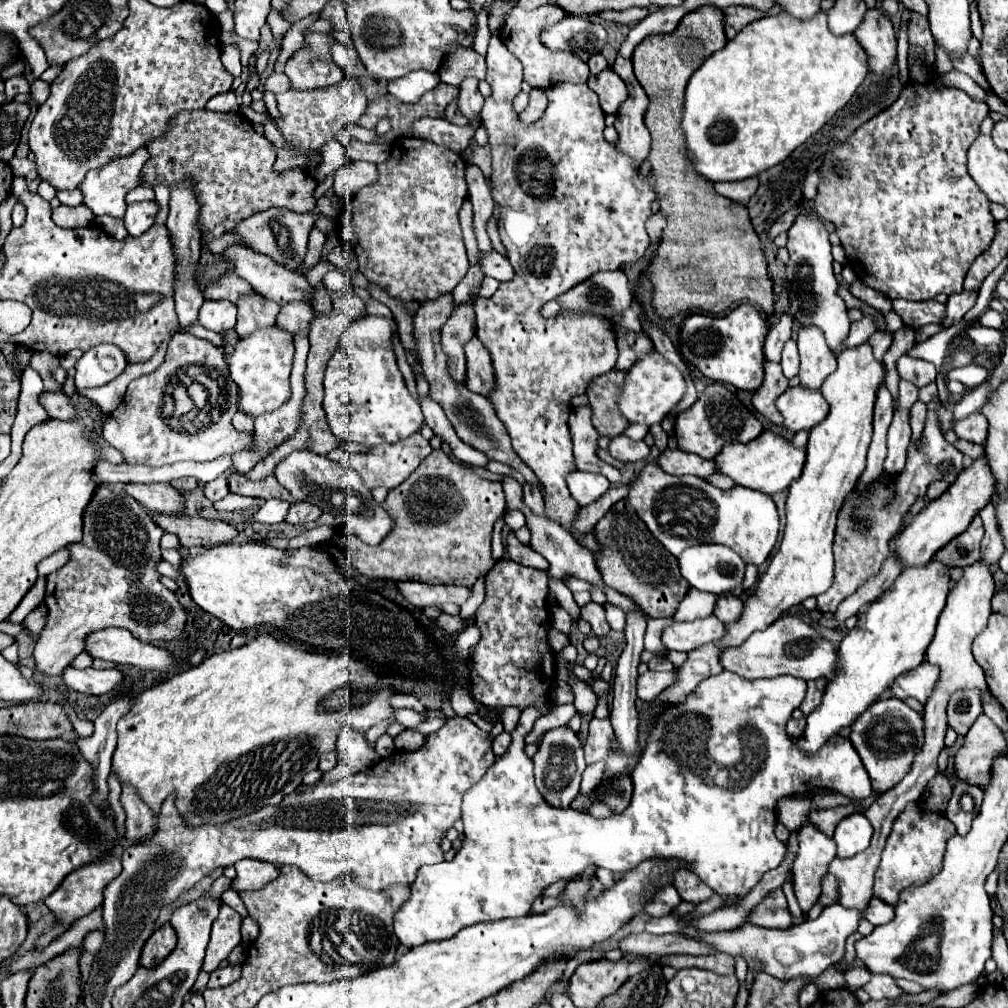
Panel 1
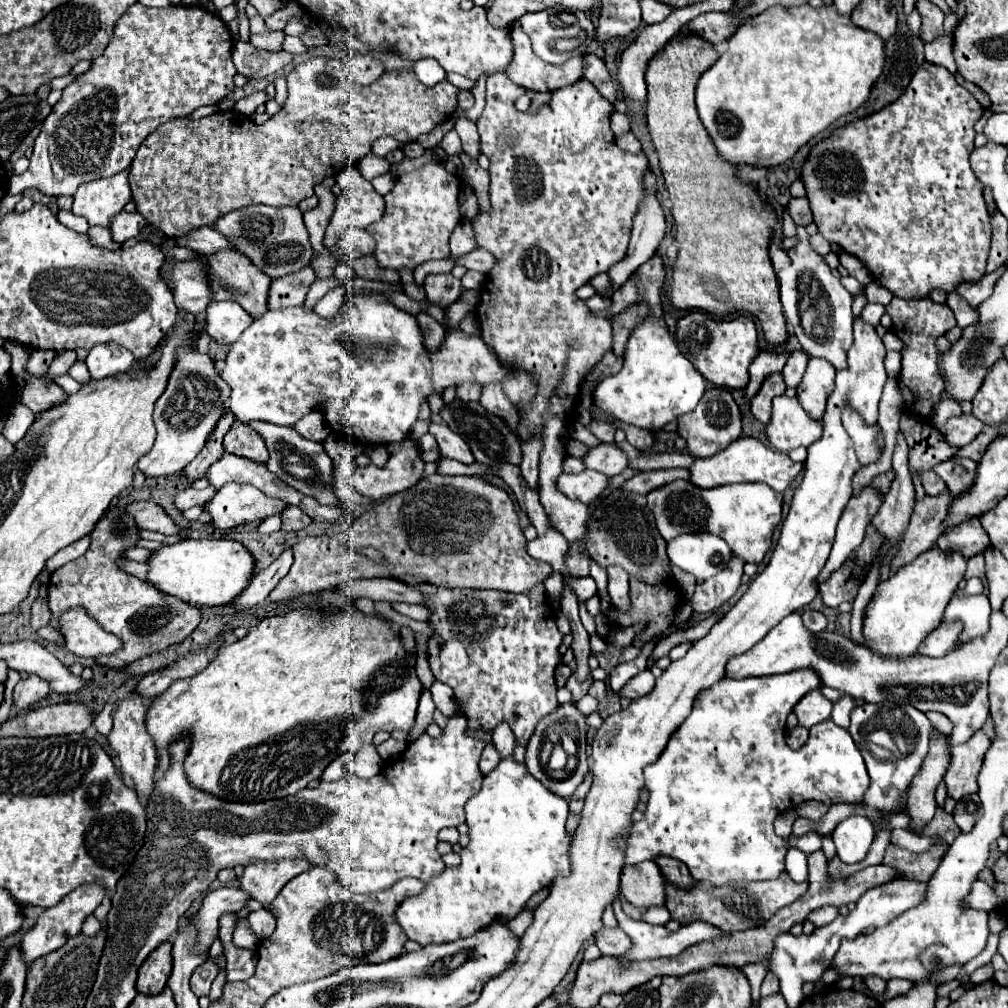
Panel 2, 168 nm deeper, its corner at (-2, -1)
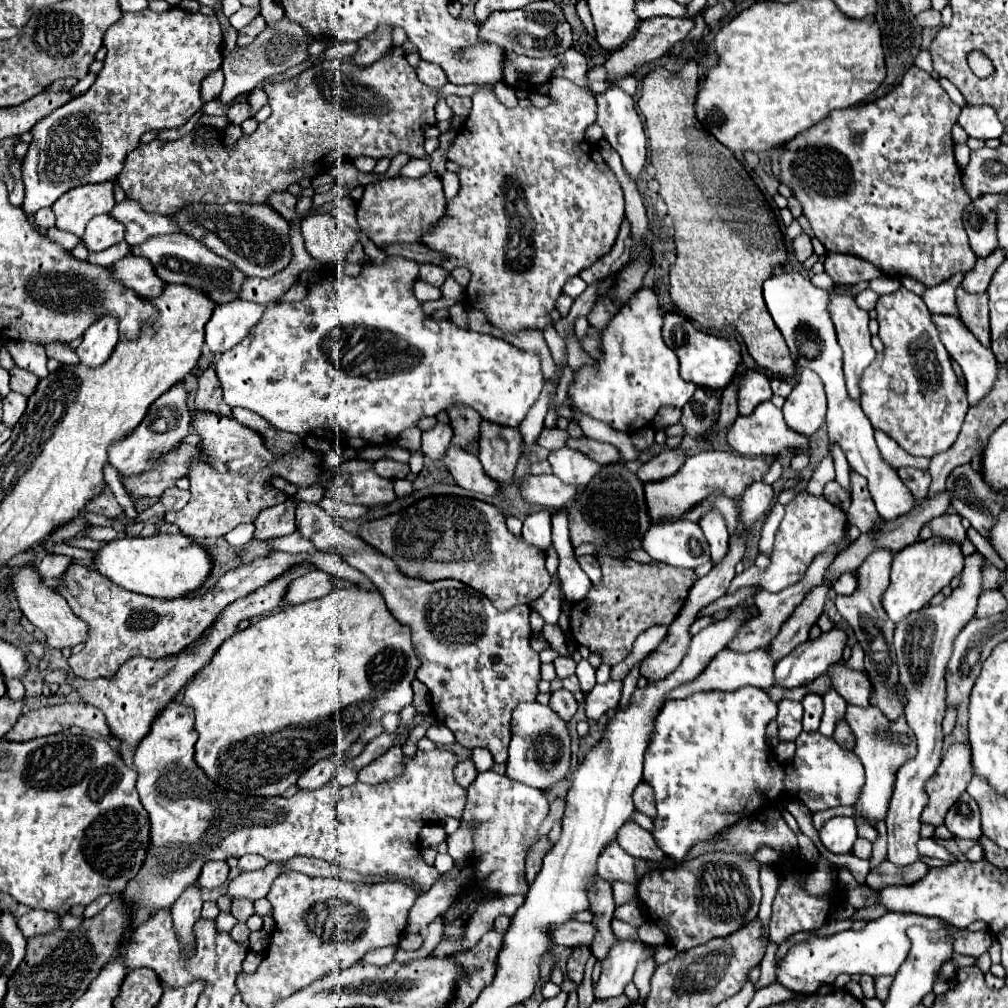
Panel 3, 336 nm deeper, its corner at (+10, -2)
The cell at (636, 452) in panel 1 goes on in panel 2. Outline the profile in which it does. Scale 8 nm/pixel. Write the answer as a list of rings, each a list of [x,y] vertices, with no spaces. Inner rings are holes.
[[[600,443],[598,447],[592,447],[584,457],[584,465],[588,469],[614,477],[628,467],[628,455],[616,443]]]

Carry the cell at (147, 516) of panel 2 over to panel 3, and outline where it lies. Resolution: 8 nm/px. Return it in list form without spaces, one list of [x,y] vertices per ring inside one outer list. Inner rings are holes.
[[[104,486],[104,490],[100,492],[100,496],[92,498],[92,502],[88,502],[86,506],[90,512],[96,512],[96,514],[104,514],[104,516],[110,516],[110,518],[118,518],[122,516],[122,508],[118,506],[118,502],[114,500],[114,494],[108,486]]]

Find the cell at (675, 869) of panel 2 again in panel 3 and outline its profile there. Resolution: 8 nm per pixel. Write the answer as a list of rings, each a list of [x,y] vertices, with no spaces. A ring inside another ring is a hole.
[[[628,820],[620,828],[620,834],[616,834],[616,842],[634,858],[644,858],[644,860],[654,860],[654,862],[664,860],[664,852],[656,846],[652,834],[640,828],[632,820]]]

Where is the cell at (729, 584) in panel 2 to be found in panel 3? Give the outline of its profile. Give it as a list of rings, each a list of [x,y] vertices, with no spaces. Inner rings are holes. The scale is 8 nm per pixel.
[[[708,510],[698,524],[710,544],[714,564],[720,562],[728,550],[728,530],[724,526],[724,518],[720,518],[720,510]]]

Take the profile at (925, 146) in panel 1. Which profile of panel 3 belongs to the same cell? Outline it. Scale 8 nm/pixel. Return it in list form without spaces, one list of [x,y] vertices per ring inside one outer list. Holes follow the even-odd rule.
[[[912,66],[904,74],[902,82],[892,92],[888,92],[886,96],[882,96],[874,102],[868,102],[868,104],[834,110],[832,116],[824,118],[822,122],[818,122],[810,130],[798,134],[796,138],[778,146],[772,152],[772,172],[782,184],[786,184],[790,190],[794,190],[794,196],[800,200],[800,204],[804,208],[804,216],[808,218],[808,222],[814,230],[814,236],[824,244],[824,248],[828,252],[842,252],[842,254],[860,256],[860,258],[872,262],[876,268],[880,268],[890,278],[912,276],[926,286],[936,286],[936,284],[948,280],[950,276],[954,276],[956,272],[972,270],[974,262],[976,262],[976,254],[972,254],[972,248],[968,244],[968,236],[966,236],[964,226],[962,226],[962,212],[972,200],[968,198],[966,190],[962,188],[962,170],[958,168],[958,164],[954,160],[954,142],[952,142],[952,134],[950,134],[958,116],[960,116],[960,106],[956,106],[948,98],[948,94],[938,84],[938,80],[934,80],[928,72]]]

